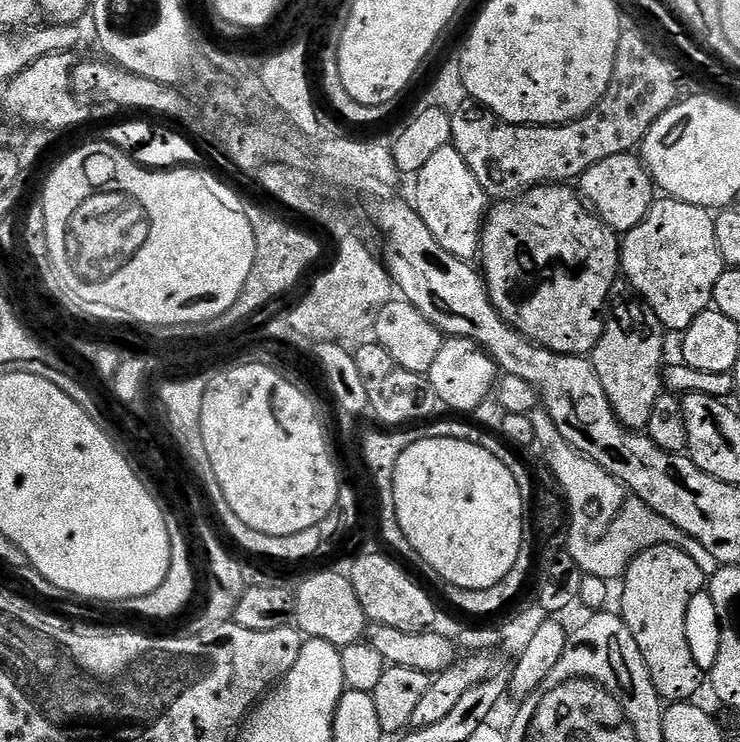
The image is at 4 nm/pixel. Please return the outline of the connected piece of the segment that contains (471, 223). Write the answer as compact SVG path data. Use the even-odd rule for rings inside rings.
M451 146L438 150L422 170L415 172L414 180L414 207L430 234L434 234L438 246L442 246L446 254L454 254L454 258L475 261L480 254L480 232L490 211L490 197L482 182L474 178L474 170L466 166L466 158Z

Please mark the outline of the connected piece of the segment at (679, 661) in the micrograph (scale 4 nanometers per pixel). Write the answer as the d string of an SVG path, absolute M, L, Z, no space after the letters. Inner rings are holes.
M659 544L640 552L632 563L629 564L627 572L622 577L624 589L620 592L620 608L618 615L624 619L630 634L634 634L634 642L638 642L638 650L642 650L642 658L652 675L652 681L656 692L664 702L688 702L700 688L700 683L705 683L706 672L699 668L694 662L694 655L690 652L686 636L686 612L690 600L699 592L705 591L706 577L698 562L690 558L690 554L682 554L669 544Z

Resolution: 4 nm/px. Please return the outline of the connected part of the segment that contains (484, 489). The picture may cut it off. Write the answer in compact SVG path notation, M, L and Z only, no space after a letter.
M426 438L422 442L414 442L414 446L409 446L407 450L402 450L402 458L398 458L398 466L394 470L391 488L394 490L394 518L398 522L402 534L406 534L410 546L414 546L414 550L418 550L418 554L422 554L422 558L426 558L426 562L430 566L434 566L434 570L444 579L445 584L462 586L464 589L469 588L470 590L486 590L490 586L502 582L502 578L506 578L506 574L510 574L510 570L514 570L514 566L518 562L518 554L526 544L526 540L524 540L526 501L518 490L518 482L514 482L514 474L510 474L510 470L502 462L498 462L498 458L494 458L494 454L482 450L482 446L474 446L474 442L462 442L454 438Z

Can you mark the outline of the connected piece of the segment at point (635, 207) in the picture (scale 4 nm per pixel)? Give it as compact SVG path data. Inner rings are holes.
M614 154L614 158L590 166L590 170L580 175L578 192L602 223L617 234L634 230L654 203L652 175L645 168L643 159L636 154Z

